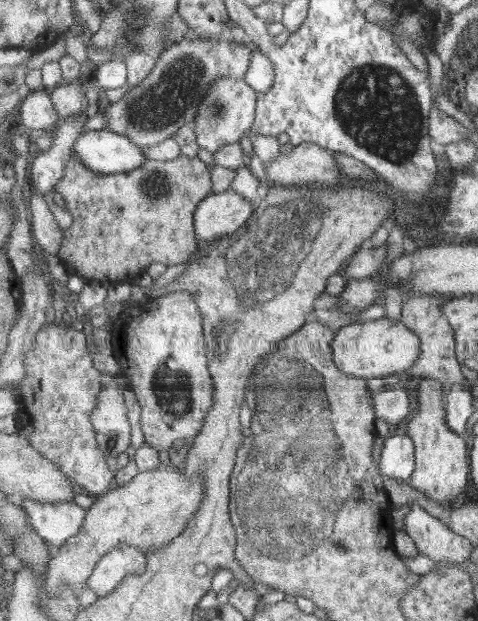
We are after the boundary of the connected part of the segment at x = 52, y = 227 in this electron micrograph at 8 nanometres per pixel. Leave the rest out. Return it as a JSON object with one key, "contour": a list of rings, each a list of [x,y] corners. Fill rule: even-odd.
{"contour":[[[30,192],[30,202],[32,202],[32,229],[34,241],[47,253],[58,255],[64,242],[65,230],[60,228],[52,208],[44,200],[40,192]]]}

